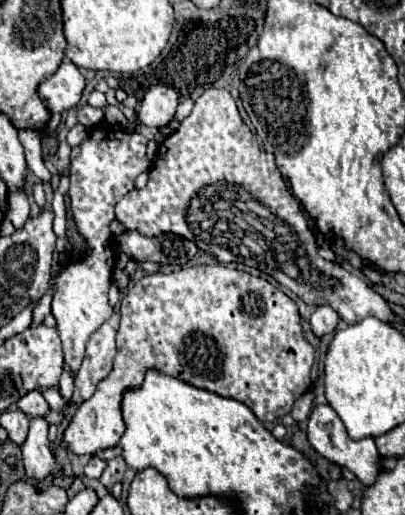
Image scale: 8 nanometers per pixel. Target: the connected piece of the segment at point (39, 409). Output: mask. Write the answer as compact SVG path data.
M37 389L29 391L27 395L23 395L23 397L17 401L17 407L19 407L23 413L27 413L29 417L33 417L33 415L47 415L47 411L49 411L47 401L43 399L41 391L37 391Z

